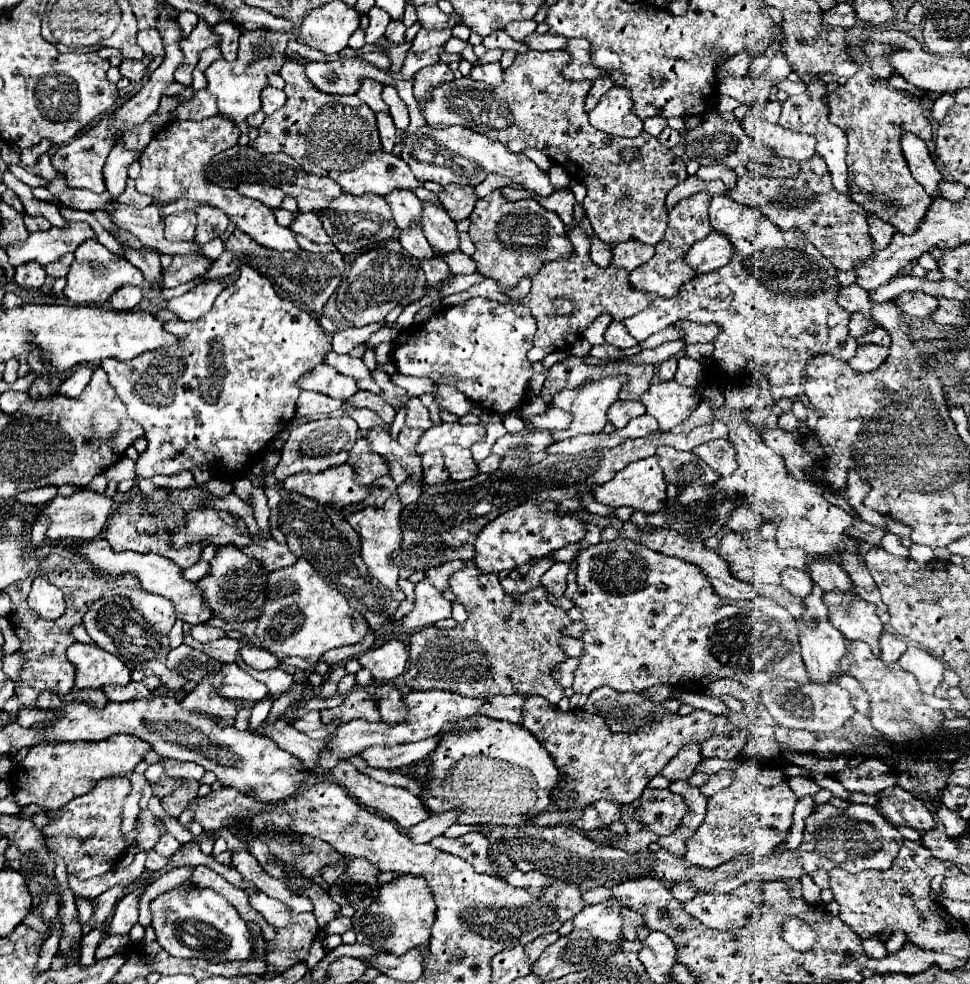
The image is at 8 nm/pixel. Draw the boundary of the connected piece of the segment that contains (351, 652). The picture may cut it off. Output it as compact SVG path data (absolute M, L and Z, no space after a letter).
M369 630L367 636L365 636L361 642L349 644L349 646L341 646L341 648L333 648L333 650L325 652L325 656L323 656L321 660L325 660L327 664L341 664L341 662L345 662L345 660L349 660L349 658L355 658L355 656L359 656L361 652L369 650L369 648L373 646L373 642L375 642L375 632Z

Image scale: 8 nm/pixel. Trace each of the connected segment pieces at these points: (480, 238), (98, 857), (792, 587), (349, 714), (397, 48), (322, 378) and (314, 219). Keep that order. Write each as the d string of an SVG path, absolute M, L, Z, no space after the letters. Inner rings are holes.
M495 190L475 202L469 236L475 244L471 258L477 264L477 272L495 280L501 290L515 288L521 278L535 276L547 262L571 258L575 252L571 248L573 244L567 240L565 226L555 212L545 210L535 200L511 202L501 194L501 190Z
M109 776L99 780L99 784L91 788L91 792L73 798L63 808L45 812L49 822L45 824L41 834L47 842L47 848L53 850L55 854L59 852L59 856L65 860L69 874L87 880L115 868L117 856L123 854L127 848L121 832L121 808L127 794L129 794L129 778ZM57 832L63 832L59 844L57 844Z
M787 570L787 572L783 572L781 578L783 578L781 586L787 588L797 598L807 598L813 590L813 580L803 570Z
M355 688L353 692L349 692L341 706L321 710L321 716L323 716L323 720L335 720L339 716L341 724L351 722L353 718L365 718L365 720L379 720L381 718L373 696L361 688Z
M383 37L378 45L385 48L387 51L389 58L393 62L393 67L391 67L392 70L399 70L401 66L403 65L403 62L406 58L406 54L408 50L411 48L412 43L411 42L405 42L400 45L395 45L393 43L386 43L386 39Z
M319 364L307 376L301 376L297 386L301 390L319 392L341 402L345 402L357 392L355 380L351 380L349 376L339 376L339 372L333 372L333 368L327 364Z
M309 212L309 214L297 214L289 226L295 234L301 234L305 238L309 238L311 242L317 242L317 244L329 244L331 242L331 236L325 234L323 226L321 226L321 220L317 216L317 212Z

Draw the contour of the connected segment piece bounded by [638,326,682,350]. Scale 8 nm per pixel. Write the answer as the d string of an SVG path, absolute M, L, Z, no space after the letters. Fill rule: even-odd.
M670 326L656 334L651 335L647 338L647 340L638 342L638 344L641 346L642 350L647 350L653 349L665 342L678 340L682 341L682 334L676 327Z

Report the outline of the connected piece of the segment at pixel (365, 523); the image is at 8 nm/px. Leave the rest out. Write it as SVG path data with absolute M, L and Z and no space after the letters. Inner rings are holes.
M397 496L390 497L382 508L367 506L359 512L353 512L347 516L347 522L351 528L359 534L361 540L361 558L367 564L367 570L373 578L377 578L381 584L385 584L389 590L397 590L397 580L399 580L399 570L393 566L391 554L395 548L401 544L400 516L403 508Z

